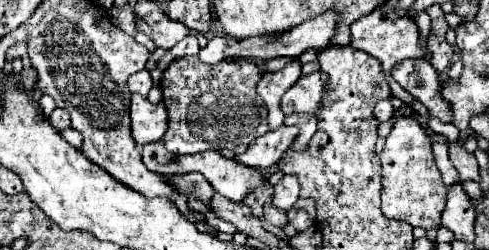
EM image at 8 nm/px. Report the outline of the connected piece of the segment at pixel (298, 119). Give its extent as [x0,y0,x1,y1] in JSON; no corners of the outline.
[284,113,316,151]

